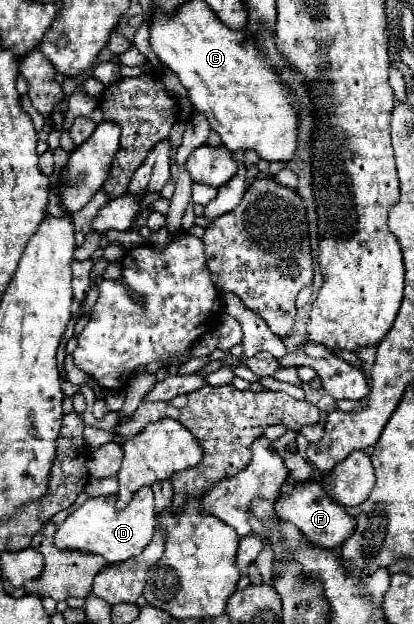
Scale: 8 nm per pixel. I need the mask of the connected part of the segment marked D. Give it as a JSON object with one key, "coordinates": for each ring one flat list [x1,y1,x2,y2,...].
{"coordinates":[[115,495,89,497,57,529,55,545,59,549,79,549,103,555,107,563,119,563,139,555,155,533,155,513,149,509,115,509]]}

